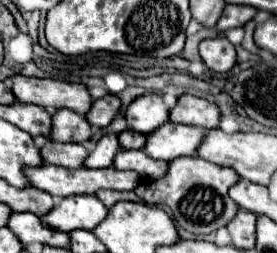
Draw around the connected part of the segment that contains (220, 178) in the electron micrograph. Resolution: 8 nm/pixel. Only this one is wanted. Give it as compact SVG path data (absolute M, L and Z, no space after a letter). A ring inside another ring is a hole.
M179 156L169 160L169 170L163 178L139 184L135 194L147 204L165 204L171 208L175 222L189 230L191 234L209 234L221 226L227 226L231 216L239 206L229 198L227 190L239 180L239 174L233 168L225 168L213 162L207 162L199 156Z

